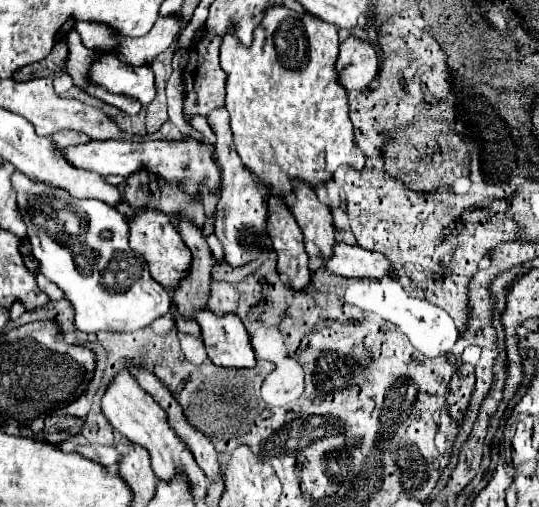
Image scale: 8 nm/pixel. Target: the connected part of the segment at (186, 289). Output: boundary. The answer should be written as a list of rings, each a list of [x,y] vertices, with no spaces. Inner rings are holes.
[[[181,220],[177,228],[183,242],[193,254],[193,262],[191,262],[191,276],[183,280],[183,288],[179,288],[179,292],[173,292],[173,306],[177,314],[183,316],[185,320],[195,320],[195,312],[207,308],[213,258],[199,228],[195,228],[187,220]]]

